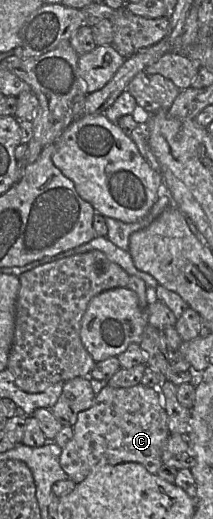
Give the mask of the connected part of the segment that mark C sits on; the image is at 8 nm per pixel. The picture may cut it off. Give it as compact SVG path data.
M141 383L126 388L107 384L96 394L92 406L78 414L73 436L62 448L60 465L76 484L97 464L136 462L156 475L163 465L162 452L169 436L168 417L158 388Z

